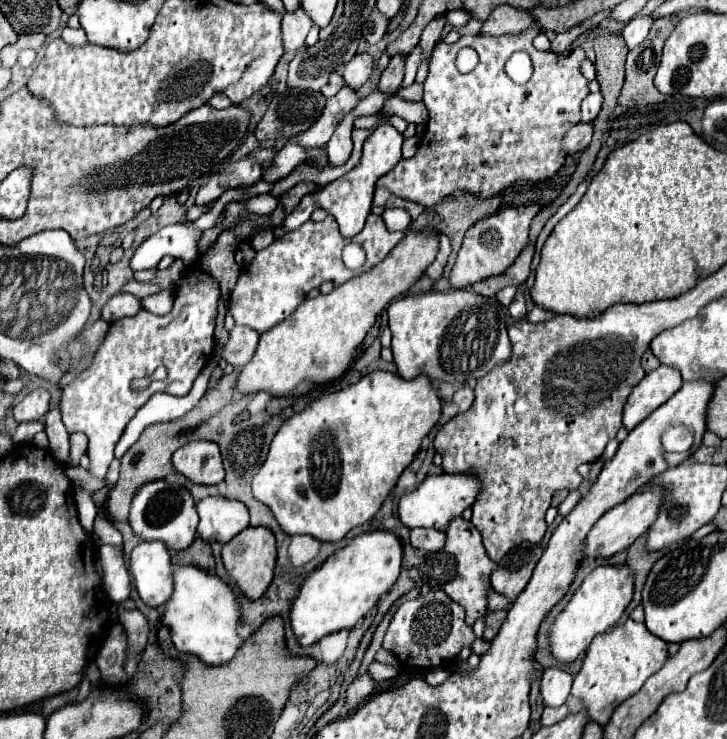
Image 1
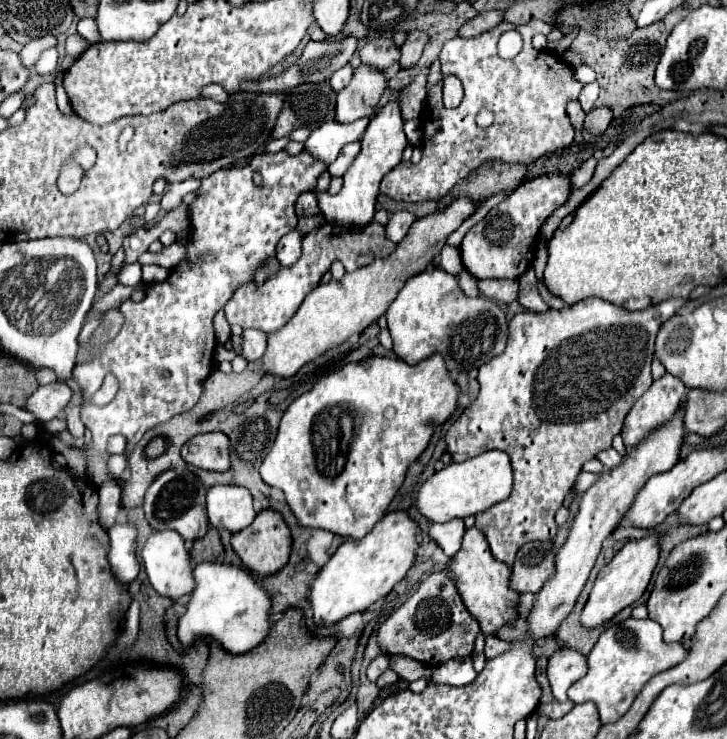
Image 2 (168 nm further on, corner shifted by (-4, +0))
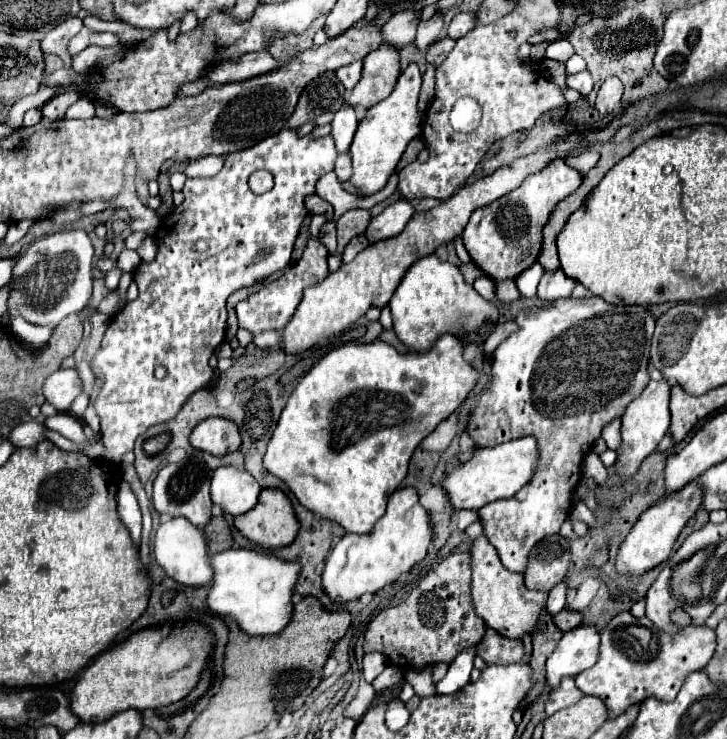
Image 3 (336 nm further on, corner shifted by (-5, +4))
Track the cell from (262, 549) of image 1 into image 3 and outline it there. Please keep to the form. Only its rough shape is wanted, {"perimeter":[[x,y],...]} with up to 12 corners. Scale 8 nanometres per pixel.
{"perimeter":[[279,489],[235,517],[247,541],[267,551],[291,545],[299,523]]}

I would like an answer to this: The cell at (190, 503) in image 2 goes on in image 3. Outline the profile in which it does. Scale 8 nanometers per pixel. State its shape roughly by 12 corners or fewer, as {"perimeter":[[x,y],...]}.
{"perimeter":[[199,455],[165,465],[153,483],[157,513],[211,521],[211,469]]}

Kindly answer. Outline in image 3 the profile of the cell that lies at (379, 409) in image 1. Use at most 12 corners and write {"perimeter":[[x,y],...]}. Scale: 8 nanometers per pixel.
{"perimeter":[[463,345],[329,351],[263,465],[369,533],[477,383]]}

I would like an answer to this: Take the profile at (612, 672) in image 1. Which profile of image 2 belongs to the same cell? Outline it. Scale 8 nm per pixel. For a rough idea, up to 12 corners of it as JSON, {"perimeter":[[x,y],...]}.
{"perimeter":[[656,621],[608,627],[568,697],[616,723],[640,689],[686,659]]}

